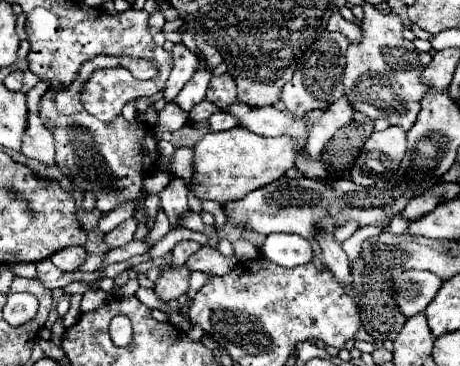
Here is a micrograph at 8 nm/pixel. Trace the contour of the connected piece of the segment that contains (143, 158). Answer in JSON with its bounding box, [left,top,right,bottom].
[40,57,158,213]

